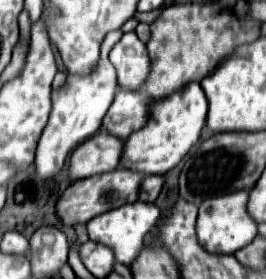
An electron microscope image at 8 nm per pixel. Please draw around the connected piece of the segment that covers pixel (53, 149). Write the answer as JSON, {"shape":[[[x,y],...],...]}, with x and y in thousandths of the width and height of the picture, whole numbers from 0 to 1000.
{"shape":[[[421,111],[391,133],[383,154],[383,197],[376,197],[376,233],[361,254],[331,276],[308,269],[263,269],[248,297],[218,319],[195,326],[195,412],[180,427],[180,448],[158,470],[158,491],[143,505],[135,534],[135,627],[150,642],[203,642],[248,591],[248,570],[271,556],[271,541],[316,513],[331,491],[346,491],[376,448],[383,419],[398,412],[406,384],[429,362],[429,333],[444,319],[444,283],[436,283],[436,247],[414,226],[406,190],[421,168],[459,140],[459,111]]]}

